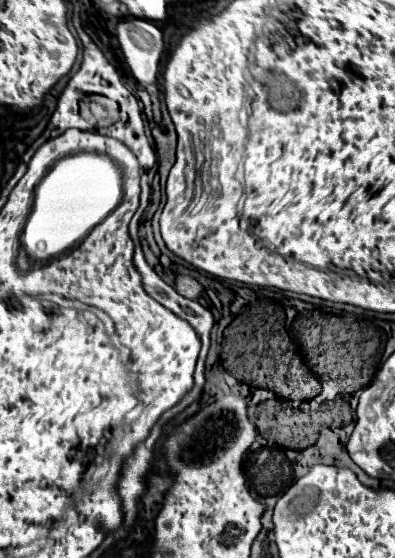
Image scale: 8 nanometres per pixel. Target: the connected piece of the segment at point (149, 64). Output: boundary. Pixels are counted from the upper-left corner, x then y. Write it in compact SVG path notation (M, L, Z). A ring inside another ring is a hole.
M131 16L121 20L115 32L123 58L135 80L141 84L153 84L164 53L163 34L159 28L143 18Z

